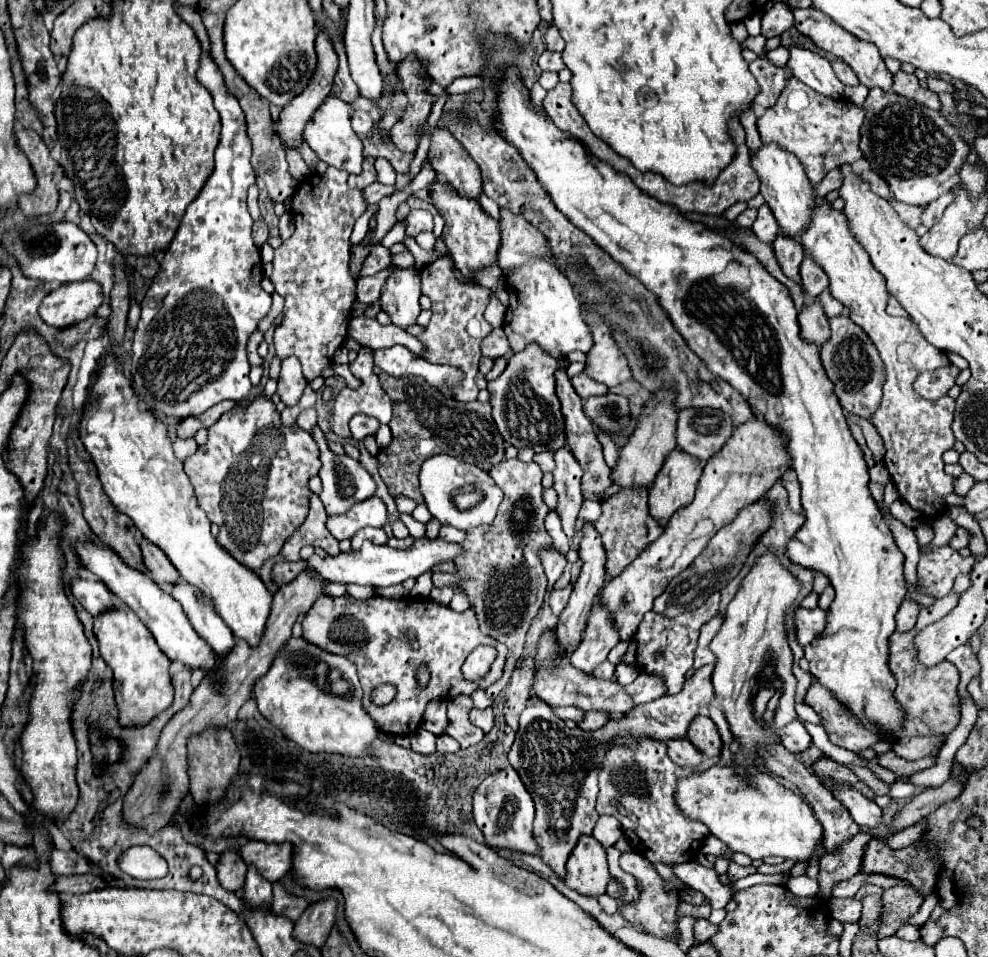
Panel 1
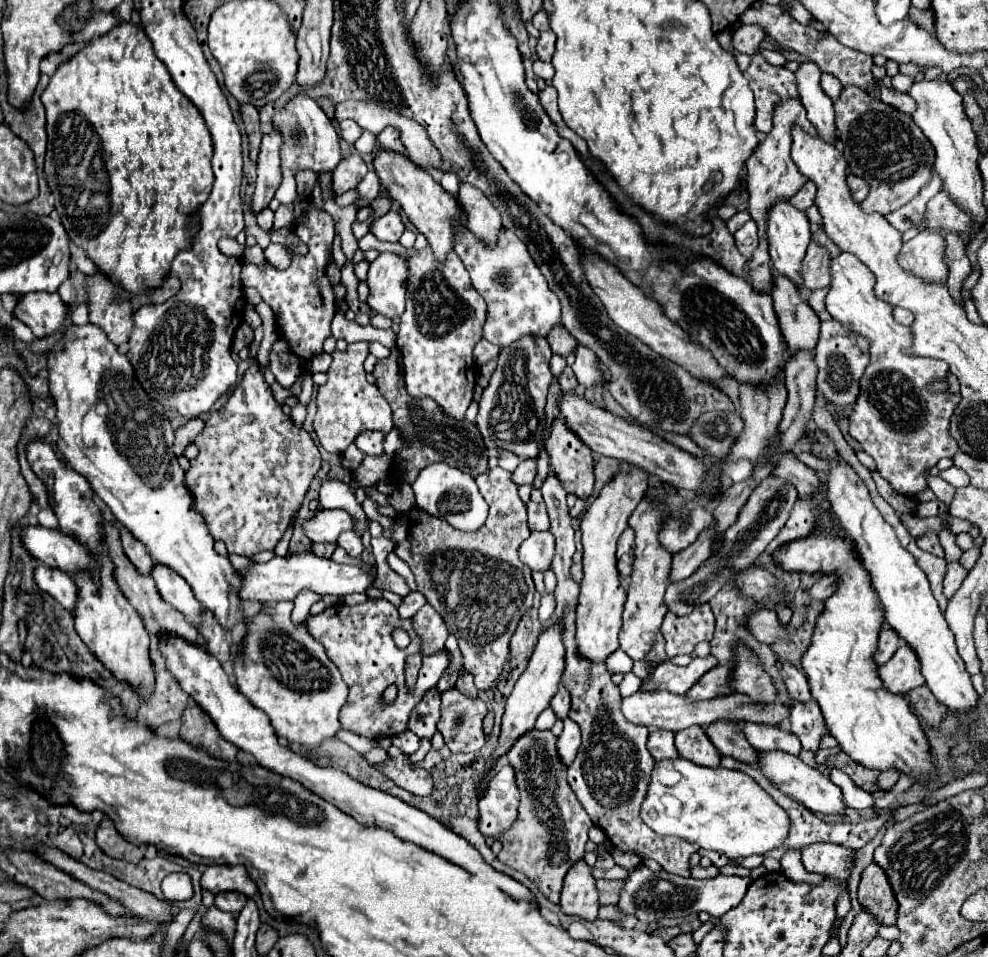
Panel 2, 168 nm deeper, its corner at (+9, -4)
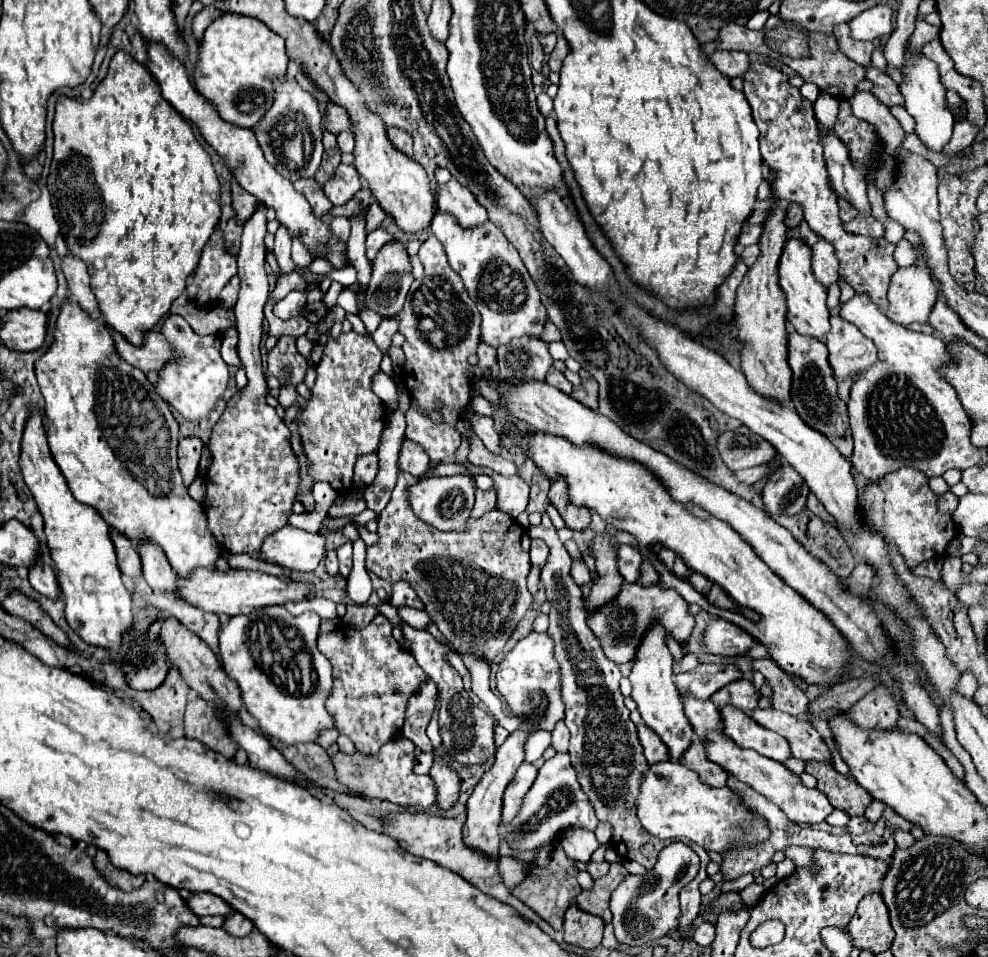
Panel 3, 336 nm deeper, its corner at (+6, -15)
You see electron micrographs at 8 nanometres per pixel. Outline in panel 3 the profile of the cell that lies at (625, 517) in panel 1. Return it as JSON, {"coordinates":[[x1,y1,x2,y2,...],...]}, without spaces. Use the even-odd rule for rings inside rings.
{"coordinates":[[621,545,617,549,617,569,621,573,621,577,627,583,637,583,639,581,639,567,643,563,641,553,631,547,631,545]]}

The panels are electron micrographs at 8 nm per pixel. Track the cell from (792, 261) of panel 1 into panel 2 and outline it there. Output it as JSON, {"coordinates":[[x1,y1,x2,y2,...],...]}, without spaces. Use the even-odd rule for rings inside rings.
{"coordinates":[[776,274,770,296,774,298,774,310,792,354,800,348,812,350,818,342,820,320,816,312,804,302,802,292,796,288,796,284,792,284,792,280,786,280,786,276]]}

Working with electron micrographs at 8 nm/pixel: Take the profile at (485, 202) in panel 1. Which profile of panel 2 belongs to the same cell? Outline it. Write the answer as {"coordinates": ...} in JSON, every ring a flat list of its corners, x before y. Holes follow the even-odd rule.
{"coordinates":[[446,172,444,176,442,176,442,180,440,180,440,184,452,194,452,196,458,196,458,190,460,190,460,180,458,180,458,176,456,174,452,174,452,172]]}

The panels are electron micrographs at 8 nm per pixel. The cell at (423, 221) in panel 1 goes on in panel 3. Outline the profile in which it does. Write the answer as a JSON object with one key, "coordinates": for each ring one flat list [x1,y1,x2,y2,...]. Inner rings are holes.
{"coordinates":[[375,229,375,231,367,233,367,241,365,241,365,245,367,245,367,259,373,261,375,255,377,255,377,251,385,243,389,243,389,241,393,241,393,235,389,235,385,229]]}

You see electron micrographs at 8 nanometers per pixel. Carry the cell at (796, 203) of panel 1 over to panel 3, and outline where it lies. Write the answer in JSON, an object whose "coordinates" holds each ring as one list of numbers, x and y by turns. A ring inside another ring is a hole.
{"coordinates":[[789,239,781,261,779,261,779,285,787,295,787,321,793,325,793,329,799,335,813,337,819,341,825,341,825,335,829,331,829,309,825,305,827,299,827,289,815,279,811,271,811,249,799,241,799,239]]}

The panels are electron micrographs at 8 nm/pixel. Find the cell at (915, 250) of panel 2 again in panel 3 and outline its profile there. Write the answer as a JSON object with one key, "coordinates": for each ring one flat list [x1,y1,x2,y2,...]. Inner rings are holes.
{"coordinates":[[917,261,913,267,901,267,889,287,889,319,907,327,915,321,927,323,929,313,937,301,937,285,929,269]]}

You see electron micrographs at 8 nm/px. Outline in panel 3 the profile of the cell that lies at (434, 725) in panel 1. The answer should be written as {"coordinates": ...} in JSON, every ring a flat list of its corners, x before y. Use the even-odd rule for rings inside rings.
{"coordinates":[[427,679,427,683,423,683,423,687,419,687,419,691,415,691,415,695,411,695,407,709,405,709,405,725,403,725,403,735,415,743,417,749,431,753,433,745,425,733,431,713,435,709,435,697,437,697,437,687,435,683,431,683,431,679]]}

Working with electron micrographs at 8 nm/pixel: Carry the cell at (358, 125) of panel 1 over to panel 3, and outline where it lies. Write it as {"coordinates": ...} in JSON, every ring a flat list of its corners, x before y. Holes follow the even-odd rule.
{"coordinates":[[343,131,337,135,337,145,341,149,341,153,353,153,355,141,353,141,353,133,351,131]]}

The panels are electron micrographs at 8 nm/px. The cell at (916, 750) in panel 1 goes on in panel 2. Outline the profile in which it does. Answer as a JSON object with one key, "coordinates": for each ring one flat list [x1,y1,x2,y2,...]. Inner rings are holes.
{"coordinates":[[894,768,880,772,880,776,878,776,878,784,880,784,880,788,882,788,882,790,886,790,886,788,894,786,894,784,898,782,898,776,900,776,900,772,898,772,898,770,894,770]]}

